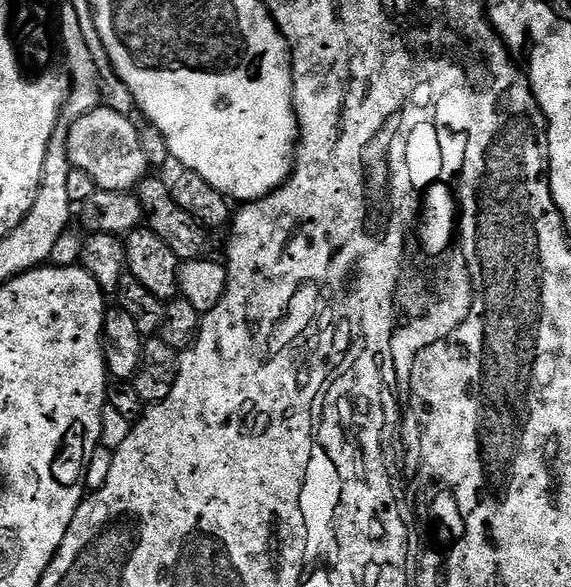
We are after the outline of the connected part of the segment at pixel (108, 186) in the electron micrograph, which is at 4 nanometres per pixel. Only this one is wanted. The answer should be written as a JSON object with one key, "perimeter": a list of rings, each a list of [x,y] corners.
{"perimeter":[[[105,107],[92,109],[82,115],[70,129],[68,158],[74,169],[88,172],[97,189],[133,192],[145,177],[150,166],[146,151],[142,151],[140,131],[131,116]]]}

